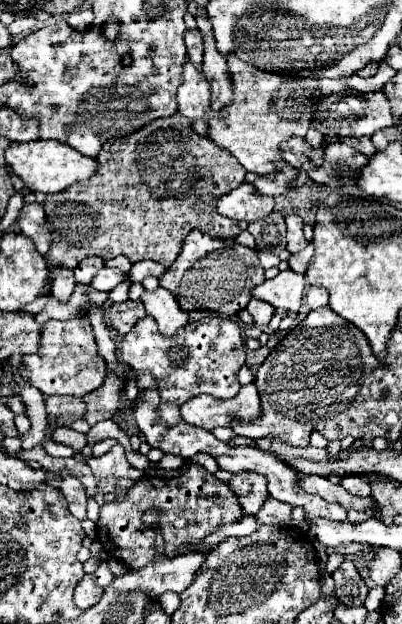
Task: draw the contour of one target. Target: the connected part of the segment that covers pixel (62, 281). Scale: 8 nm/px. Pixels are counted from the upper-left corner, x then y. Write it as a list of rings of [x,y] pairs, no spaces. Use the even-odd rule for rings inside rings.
[[[57,263],[47,265],[49,275],[51,275],[51,295],[59,301],[69,301],[73,289],[75,289],[75,279],[73,279],[73,271],[67,267],[61,267]]]

